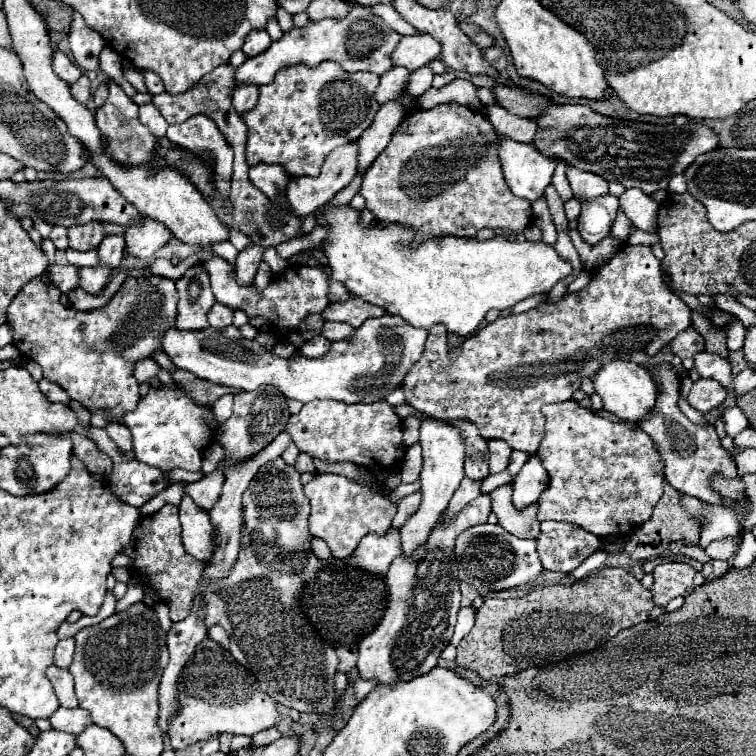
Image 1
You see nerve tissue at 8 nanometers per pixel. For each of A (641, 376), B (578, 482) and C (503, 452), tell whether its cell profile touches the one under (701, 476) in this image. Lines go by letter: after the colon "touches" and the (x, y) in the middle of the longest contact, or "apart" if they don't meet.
A: touches (653, 405)
B: touches (657, 449)
C: apart

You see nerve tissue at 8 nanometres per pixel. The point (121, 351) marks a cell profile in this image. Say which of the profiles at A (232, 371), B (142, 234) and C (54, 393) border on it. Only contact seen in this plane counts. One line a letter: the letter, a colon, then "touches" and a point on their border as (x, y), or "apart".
A: touches (163, 336)
B: apart
C: touches (59, 386)

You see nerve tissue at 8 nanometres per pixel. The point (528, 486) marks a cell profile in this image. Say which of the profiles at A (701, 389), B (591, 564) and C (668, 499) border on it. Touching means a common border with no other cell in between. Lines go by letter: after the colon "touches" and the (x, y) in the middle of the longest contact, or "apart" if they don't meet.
A: apart
B: apart
C: apart

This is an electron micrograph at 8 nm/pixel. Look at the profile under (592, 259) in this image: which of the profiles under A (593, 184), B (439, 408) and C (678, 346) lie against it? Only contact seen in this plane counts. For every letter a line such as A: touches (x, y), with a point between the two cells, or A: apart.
A: apart
B: touches (607, 259)
C: apart

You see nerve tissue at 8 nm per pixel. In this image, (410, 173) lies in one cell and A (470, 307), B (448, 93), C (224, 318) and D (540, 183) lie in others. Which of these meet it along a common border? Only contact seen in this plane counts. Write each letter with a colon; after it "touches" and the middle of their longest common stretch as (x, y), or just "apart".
A: touches (425, 239)
B: touches (450, 102)
C: apart
D: touches (504, 178)

